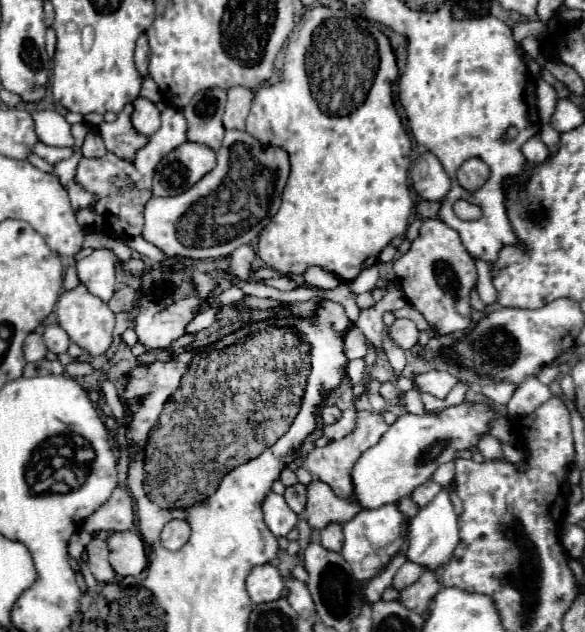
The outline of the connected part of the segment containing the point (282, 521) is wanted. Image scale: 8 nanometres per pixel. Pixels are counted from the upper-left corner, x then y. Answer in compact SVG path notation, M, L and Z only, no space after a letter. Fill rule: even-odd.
M270 491L264 499L264 505L262 505L262 511L264 511L264 521L268 525L268 529L276 535L276 537L286 537L290 533L290 529L296 527L296 513L286 505L284 497Z

